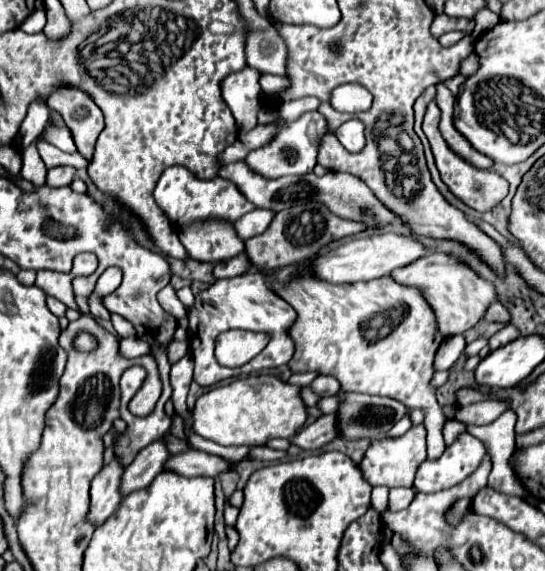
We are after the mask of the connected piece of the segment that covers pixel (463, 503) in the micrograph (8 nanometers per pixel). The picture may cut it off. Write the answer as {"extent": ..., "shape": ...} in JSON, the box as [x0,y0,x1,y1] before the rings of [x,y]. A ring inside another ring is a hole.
{"extent":[447,499,471,523],"shape":[[[459,499],[459,501],[455,501],[455,503],[449,507],[447,521],[449,521],[449,523],[457,523],[457,521],[461,521],[463,515],[467,515],[468,512],[471,512],[470,506],[470,499]]]}

